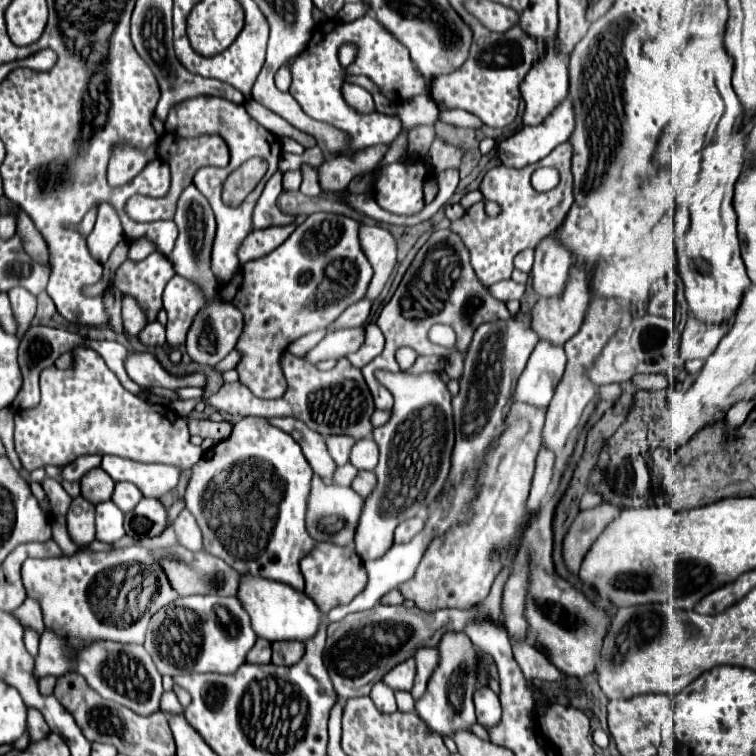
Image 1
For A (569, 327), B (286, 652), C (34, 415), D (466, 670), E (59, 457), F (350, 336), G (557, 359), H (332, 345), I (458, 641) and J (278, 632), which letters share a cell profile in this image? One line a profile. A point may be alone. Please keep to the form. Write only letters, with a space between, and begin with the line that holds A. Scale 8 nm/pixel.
A
B
C E
D I
F H
G
J

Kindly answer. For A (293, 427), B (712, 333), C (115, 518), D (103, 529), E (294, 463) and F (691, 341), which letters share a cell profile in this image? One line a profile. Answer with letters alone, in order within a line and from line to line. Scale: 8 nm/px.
A
B F
C D
E

